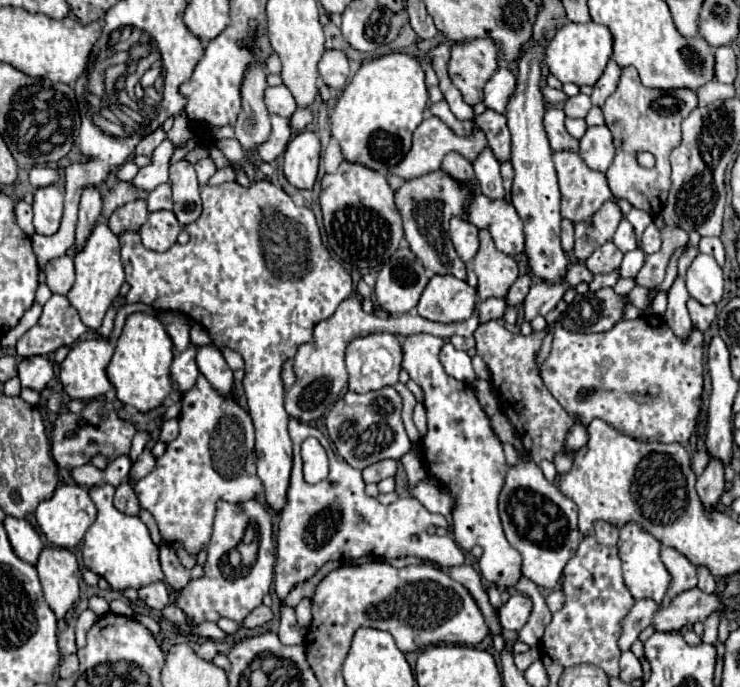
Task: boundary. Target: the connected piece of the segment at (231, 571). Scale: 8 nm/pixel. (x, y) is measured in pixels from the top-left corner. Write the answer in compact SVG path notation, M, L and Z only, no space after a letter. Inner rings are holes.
M220 501L216 519L214 519L214 533L212 541L208 545L208 559L204 565L204 577L192 579L180 593L176 593L178 607L192 615L196 623L202 621L218 621L220 617L234 619L242 623L252 609L262 605L264 595L270 591L274 577L274 543L272 543L272 513L266 505L260 505L258 501L248 501L244 505L230 505ZM248 525L256 525L260 531L260 551L258 559L252 569L238 573L236 567L228 563L228 553L236 549L236 545L242 541L244 531Z

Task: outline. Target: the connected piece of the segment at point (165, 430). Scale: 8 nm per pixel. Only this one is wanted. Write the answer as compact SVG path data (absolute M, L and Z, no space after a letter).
M168 419L162 425L162 433L160 433L160 441L170 443L174 437L178 437L178 419Z

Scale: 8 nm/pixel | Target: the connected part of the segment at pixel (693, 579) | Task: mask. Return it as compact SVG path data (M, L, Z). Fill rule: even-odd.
M662 547L662 561L666 565L666 569L670 571L672 575L672 583L670 583L670 589L668 589L668 595L666 599L660 603L660 607L666 607L670 605L672 597L676 597L678 593L686 591L686 589L692 589L696 587L698 583L698 577L696 577L696 567L682 555L678 553L676 549L672 547Z

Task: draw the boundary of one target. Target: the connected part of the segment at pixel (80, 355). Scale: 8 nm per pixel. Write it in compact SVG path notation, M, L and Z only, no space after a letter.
M104 339L76 343L60 365L60 381L72 399L96 399L112 389L106 367L114 355L114 345Z

